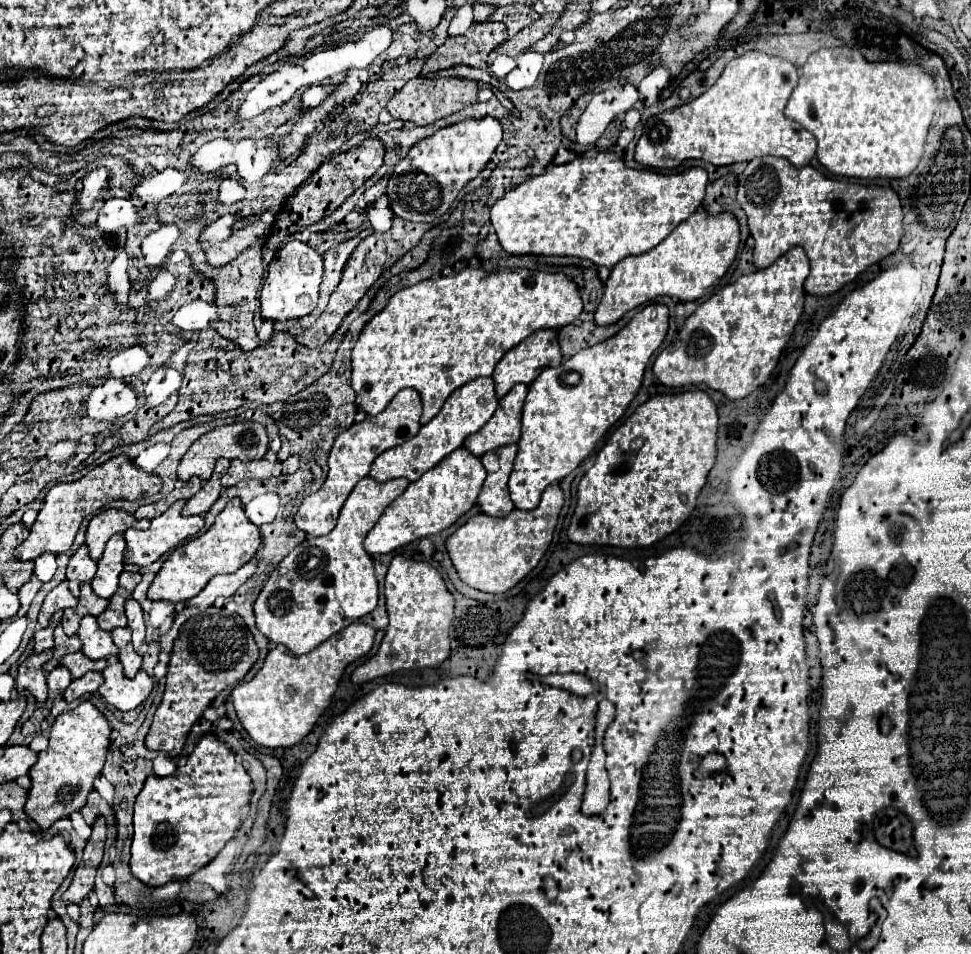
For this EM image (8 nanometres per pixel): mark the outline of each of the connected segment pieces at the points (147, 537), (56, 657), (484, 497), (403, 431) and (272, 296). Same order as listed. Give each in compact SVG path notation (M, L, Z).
M177 500L165 514L161 514L159 518L153 518L151 520L151 526L149 530L135 530L135 528L129 528L123 536L127 540L127 550L125 550L125 564L135 564L135 566L149 566L153 564L155 560L159 560L165 552L177 548L181 542L197 536L203 528L203 518L201 516L181 516L181 510L185 506L185 500Z
M57 626L57 628L55 628L53 658L51 658L47 664L43 664L43 670L45 670L45 672L51 672L53 668L57 668L61 656L73 654L73 652L79 652L79 650L81 650L81 640L79 640L79 636L67 636L67 634L63 632L63 628Z
M509 444L481 456L481 462L487 470L487 480L481 488L477 502L487 516L507 516L515 508L507 488L515 454L517 454L517 446Z
M405 388L389 402L389 406L381 414L369 416L361 424L353 424L351 428L341 432L335 438L335 444L333 444L331 454L329 454L329 474L327 474L325 484L321 486L321 490L307 496L303 500L303 504L299 506L299 512L295 516L297 528L311 534L311 536L329 534L335 528L335 520L339 516L341 506L345 504L345 500L351 494L351 490L355 488L355 484L369 474L373 460L381 452L395 448L395 446L407 442L409 438L413 438L421 428L419 416L421 416L419 394L411 388Z
M299 240L287 242L269 264L267 278L261 288L261 316L265 320L293 320L313 312L319 298L319 284L323 276L323 258Z

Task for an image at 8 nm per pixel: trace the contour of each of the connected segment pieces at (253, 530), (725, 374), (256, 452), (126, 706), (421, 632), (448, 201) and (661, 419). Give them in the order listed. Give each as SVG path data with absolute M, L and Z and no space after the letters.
M231 498L225 510L215 518L215 524L205 534L179 546L165 560L163 568L159 570L159 574L155 576L153 584L147 590L147 598L165 602L187 602L193 596L197 596L205 588L209 578L213 578L215 574L233 574L237 568L249 562L257 554L259 546L261 546L259 528L245 516L241 500Z
M791 248L779 260L775 260L769 268L757 270L753 274L741 276L737 282L725 286L717 294L713 294L707 302L703 302L687 320L681 330L681 336L673 348L665 348L655 364L653 372L667 388L681 388L689 384L705 384L713 390L723 392L729 400L741 400L749 396L753 390L763 386L771 372L775 370L779 356L789 342L795 324L803 312L805 290L803 282L809 276L809 258L803 248Z
M235 422L235 424L229 424L229 426L221 426L221 428L215 428L215 430L207 432L205 436L201 436L189 448L189 452L179 462L177 478L183 480L183 482L187 482L191 476L199 476L201 480L209 480L217 458L227 458L227 460L235 460L235 458L239 458L239 460L257 460L257 458L265 456L267 448L269 448L267 432L257 422Z
M119 662L107 666L103 670L103 678L105 682L99 688L99 694L105 698L105 702L109 702L121 712L135 710L139 704L143 704L149 698L153 690L153 680L151 676L147 676L147 672L139 670L137 676L129 680L125 678L123 666Z
M395 556L385 578L389 628L375 656L353 674L353 684L365 684L385 674L413 668L435 668L449 656L449 626L453 620L453 596L441 574L427 562Z
M487 116L479 120L463 120L421 140L395 166L395 174L389 178L387 196L393 214L411 222L433 222L435 218L443 216L451 208L459 190L477 178L489 164L501 138L503 130L499 120Z
M697 392L659 394L641 404L599 450L593 468L581 478L577 506L567 536L575 544L597 544L617 548L645 548L675 532L691 514L699 490L715 462L717 408L713 400Z

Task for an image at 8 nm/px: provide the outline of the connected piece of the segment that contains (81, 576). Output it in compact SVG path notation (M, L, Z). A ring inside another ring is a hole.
M83 544L69 560L69 566L67 566L67 582L69 582L69 590L79 596L79 584L81 582L91 582L93 576L95 576L95 570L97 570L97 562L93 562L89 558L89 550L87 546Z

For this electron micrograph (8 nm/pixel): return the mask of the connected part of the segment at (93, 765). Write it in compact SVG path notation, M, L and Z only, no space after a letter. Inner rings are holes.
M81 702L75 710L57 716L51 726L49 748L39 752L37 764L29 770L31 790L25 804L25 814L47 830L55 820L67 818L71 812L81 810L93 790L95 778L103 770L109 744L111 726L91 702Z

